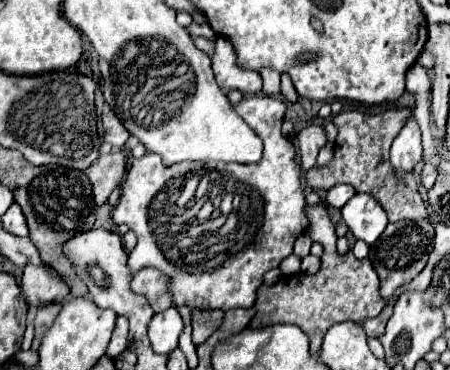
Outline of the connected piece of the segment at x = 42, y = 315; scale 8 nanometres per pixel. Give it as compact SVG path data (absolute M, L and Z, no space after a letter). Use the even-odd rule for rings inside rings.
M59 302L59 304L53 304L53 306L43 306L43 308L39 308L39 310L37 310L37 314L35 314L35 340L33 340L33 350L37 350L37 348L39 348L43 332L51 328L51 324L53 324L55 316L59 314L61 306L63 306L63 304Z

